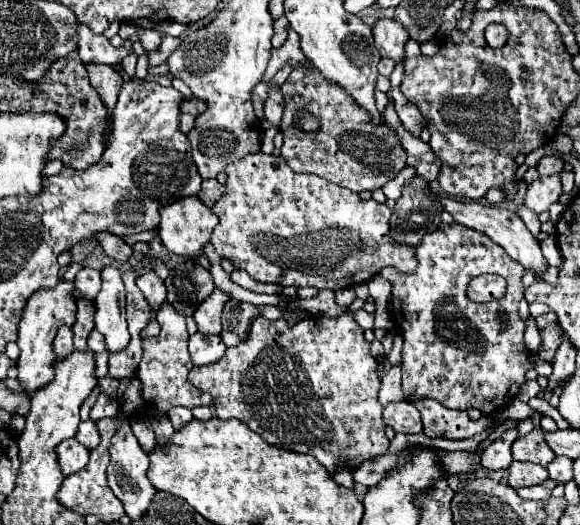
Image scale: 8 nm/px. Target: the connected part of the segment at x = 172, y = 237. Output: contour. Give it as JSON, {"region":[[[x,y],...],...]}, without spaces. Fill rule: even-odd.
{"region":[[[178,199],[176,203],[160,209],[160,225],[158,225],[158,235],[164,243],[164,247],[174,253],[174,255],[182,255],[182,257],[192,257],[204,251],[204,247],[210,243],[212,231],[218,225],[216,215],[198,199]]]}

